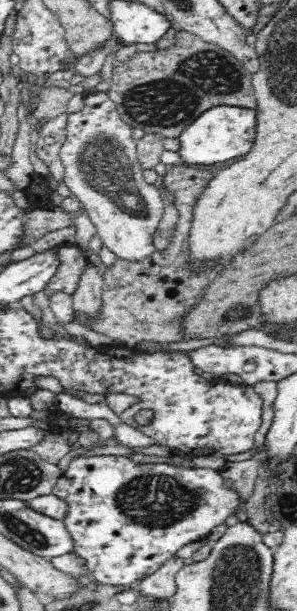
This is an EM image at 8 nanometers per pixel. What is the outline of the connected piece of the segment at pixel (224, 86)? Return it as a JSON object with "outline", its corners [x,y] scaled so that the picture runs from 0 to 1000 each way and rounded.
{"outline":[[[599,49],[593,56],[593,75],[569,77],[566,80],[525,80],[522,83],[461,83],[458,88],[418,103],[404,105],[380,113],[380,124],[374,124],[374,142],[364,147],[364,155],[374,165],[387,169],[387,178],[401,185],[401,190],[441,206],[444,211],[471,209],[485,213],[492,219],[535,219],[549,227],[556,226],[596,226],[603,224],[626,209],[677,187],[690,185],[694,180],[717,178],[734,173],[801,173],[835,178],[859,178],[865,173],[869,162],[859,157],[852,144],[852,121],[832,115],[778,85],[764,85],[751,77],[731,75],[724,70],[704,70],[684,67],[673,61],[636,52]]]}

